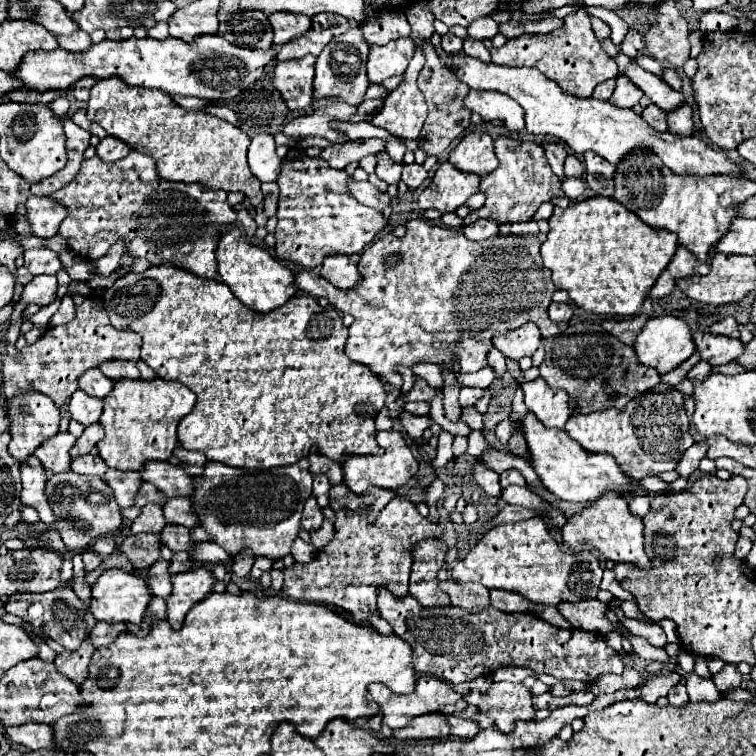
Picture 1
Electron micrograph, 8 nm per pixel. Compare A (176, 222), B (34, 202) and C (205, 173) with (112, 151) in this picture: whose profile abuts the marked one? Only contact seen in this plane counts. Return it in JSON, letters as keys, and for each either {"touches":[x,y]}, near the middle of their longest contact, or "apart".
{"A":{"touches":[113,161]},"B":"apart","C":{"touches":[120,140]}}

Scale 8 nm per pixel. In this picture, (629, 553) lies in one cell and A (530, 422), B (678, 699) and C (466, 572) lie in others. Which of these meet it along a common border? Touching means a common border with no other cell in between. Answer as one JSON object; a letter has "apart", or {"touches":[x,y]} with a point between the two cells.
{"A":{"touches":[605,493]},"B":"apart","C":{"touches":[569,550]}}

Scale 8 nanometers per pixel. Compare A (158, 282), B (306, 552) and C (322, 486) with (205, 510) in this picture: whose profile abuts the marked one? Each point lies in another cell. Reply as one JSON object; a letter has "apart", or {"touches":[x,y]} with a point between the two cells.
{"A":{"touches":[256,468]},"B":{"touches":[292,544]},"C":{"touches":[311,484]}}

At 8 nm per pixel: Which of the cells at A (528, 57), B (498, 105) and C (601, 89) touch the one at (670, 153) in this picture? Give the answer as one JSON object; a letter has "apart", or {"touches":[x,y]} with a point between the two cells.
{"A":{"touches":[543,76]},"B":{"touches":[508,97]},"C":{"touches":[599,99]}}

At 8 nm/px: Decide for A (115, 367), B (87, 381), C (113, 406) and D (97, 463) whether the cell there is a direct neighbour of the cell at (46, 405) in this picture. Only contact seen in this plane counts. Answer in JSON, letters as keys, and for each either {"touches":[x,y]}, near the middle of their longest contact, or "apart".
{"A":"apart","B":"apart","C":"apart","D":"apart"}

